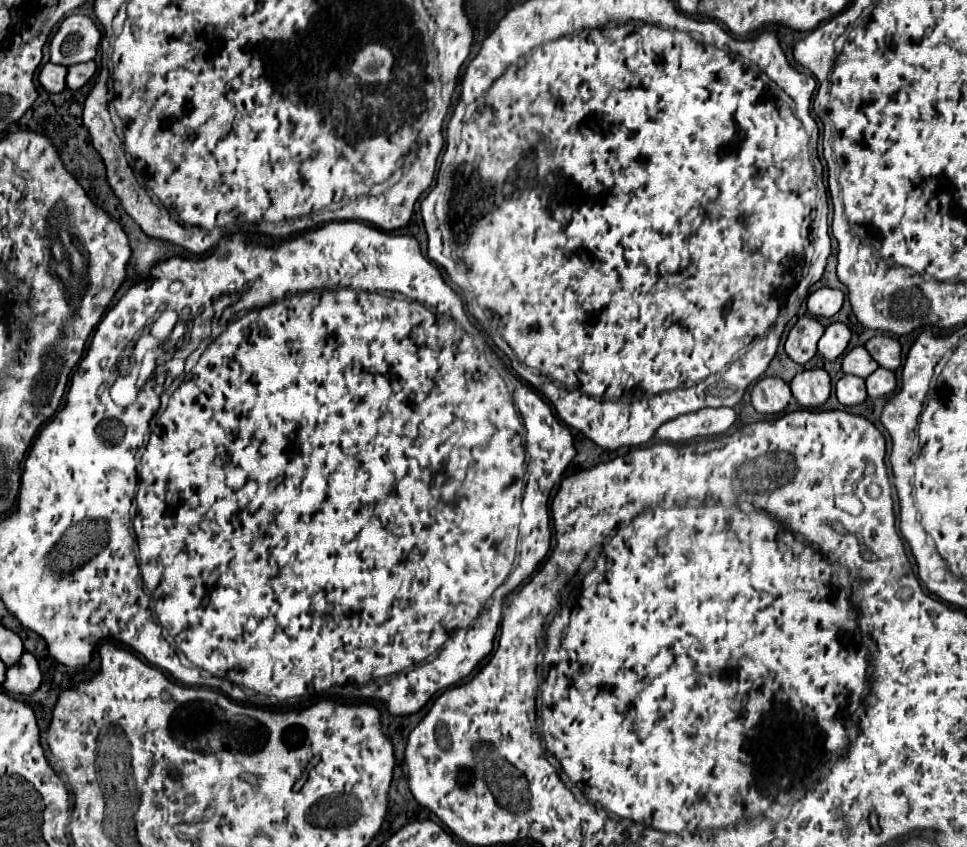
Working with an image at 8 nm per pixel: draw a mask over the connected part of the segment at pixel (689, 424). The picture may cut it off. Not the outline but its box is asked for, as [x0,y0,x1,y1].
[655,408,733,442]

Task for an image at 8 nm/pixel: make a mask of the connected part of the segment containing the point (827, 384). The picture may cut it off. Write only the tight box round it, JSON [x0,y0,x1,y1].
[789,368,831,408]

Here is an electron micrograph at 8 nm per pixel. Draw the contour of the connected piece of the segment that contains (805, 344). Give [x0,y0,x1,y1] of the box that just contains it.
[785,316,823,364]

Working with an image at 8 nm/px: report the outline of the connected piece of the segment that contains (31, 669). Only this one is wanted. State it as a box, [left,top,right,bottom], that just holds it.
[3,652,41,694]

